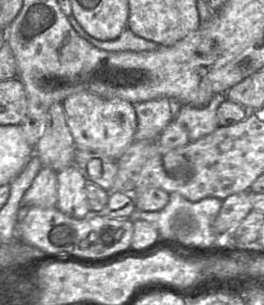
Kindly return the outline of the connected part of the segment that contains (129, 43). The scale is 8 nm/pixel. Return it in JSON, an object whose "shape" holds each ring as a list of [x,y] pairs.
{"shape":[[[69,16],[68,20],[74,30],[85,40],[90,42],[95,47],[108,51],[108,52],[123,52],[123,51],[132,51],[132,52],[143,52],[143,51],[153,51],[157,49],[160,45],[141,38],[135,35],[127,27],[120,34],[118,38],[112,41],[100,41],[92,36],[90,36],[78,23],[74,16]]]}

